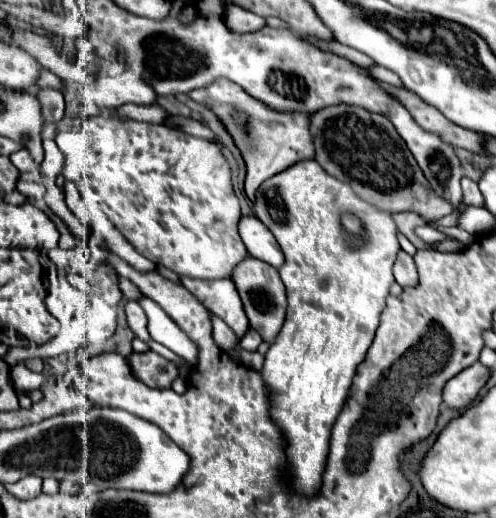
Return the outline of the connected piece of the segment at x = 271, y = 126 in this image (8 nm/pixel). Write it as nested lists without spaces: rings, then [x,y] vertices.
[[[220,78],[206,88],[192,90],[190,98],[194,98],[200,104],[206,104],[224,122],[228,132],[234,136],[234,142],[246,160],[246,168],[248,168],[246,194],[250,196],[250,200],[254,200],[258,186],[266,178],[274,176],[276,172],[282,172],[284,168],[288,168],[300,160],[314,158],[314,144],[312,144],[312,136],[308,132],[310,118],[304,114],[274,112],[274,110],[266,108],[264,104],[258,104],[258,100],[248,96],[238,84],[234,84],[226,78]]]

